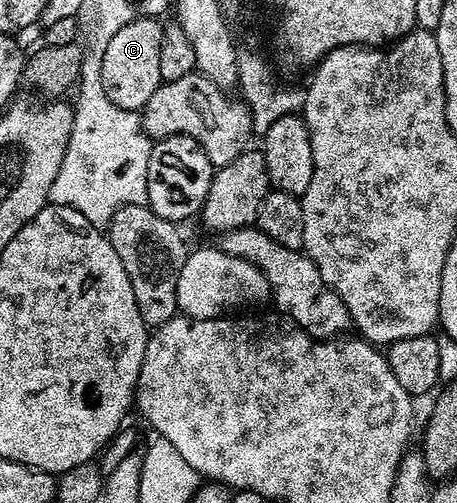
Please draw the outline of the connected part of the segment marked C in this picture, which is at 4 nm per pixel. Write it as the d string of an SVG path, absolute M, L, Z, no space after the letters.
M136 16L126 23L106 44L106 52L102 52L102 84L106 87L106 96L118 104L118 108L126 108L137 112L143 111L146 100L154 96L160 87L158 63L162 56L164 43L164 26L155 17Z

